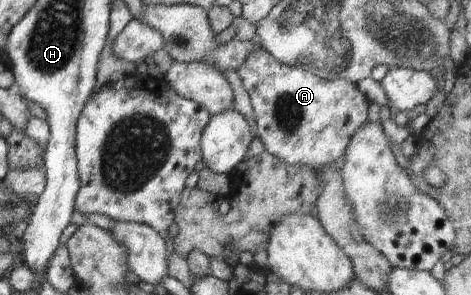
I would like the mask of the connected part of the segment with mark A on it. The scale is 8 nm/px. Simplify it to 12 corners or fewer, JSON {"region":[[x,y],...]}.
{"region":[[263,47],[237,71],[257,138],[287,164],[340,164],[371,102]]}

